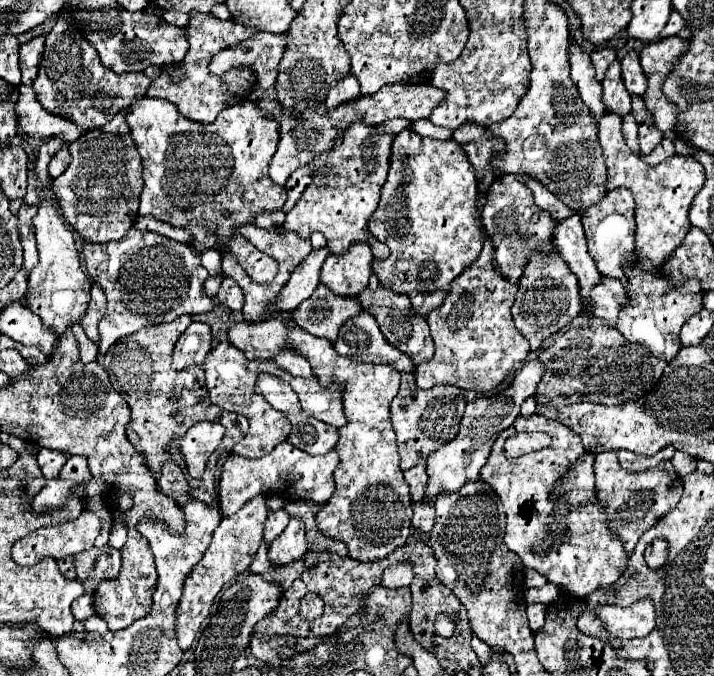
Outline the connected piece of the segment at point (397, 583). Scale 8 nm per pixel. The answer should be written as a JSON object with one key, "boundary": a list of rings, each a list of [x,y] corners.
{"boundary":[[[393,564],[385,568],[381,584],[385,588],[403,588],[409,586],[411,580],[413,580],[413,568],[409,568],[409,564]]]}

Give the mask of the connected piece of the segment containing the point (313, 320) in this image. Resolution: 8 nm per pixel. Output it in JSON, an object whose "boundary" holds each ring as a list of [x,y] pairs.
{"boundary":[[[319,284],[315,294],[293,312],[293,320],[309,334],[335,342],[339,328],[359,310],[357,298],[339,298]]]}

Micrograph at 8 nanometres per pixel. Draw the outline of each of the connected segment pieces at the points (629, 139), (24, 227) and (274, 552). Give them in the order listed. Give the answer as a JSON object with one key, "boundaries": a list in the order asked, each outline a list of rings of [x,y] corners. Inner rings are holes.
{"boundaries":[[[[623,116],[623,134],[625,134],[625,142],[627,146],[635,152],[635,120],[633,116]]],[[[23,204],[19,210],[19,234],[25,250],[25,262],[23,268],[31,270],[37,266],[37,244],[35,244],[35,228],[33,228],[33,216],[37,214],[37,206]]],[[[291,520],[281,536],[269,546],[269,562],[273,566],[287,566],[295,560],[301,560],[307,552],[305,528],[301,520]]]]}

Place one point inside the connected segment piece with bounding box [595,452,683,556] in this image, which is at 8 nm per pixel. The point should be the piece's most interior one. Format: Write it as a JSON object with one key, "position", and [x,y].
{"position":[634,502]}

